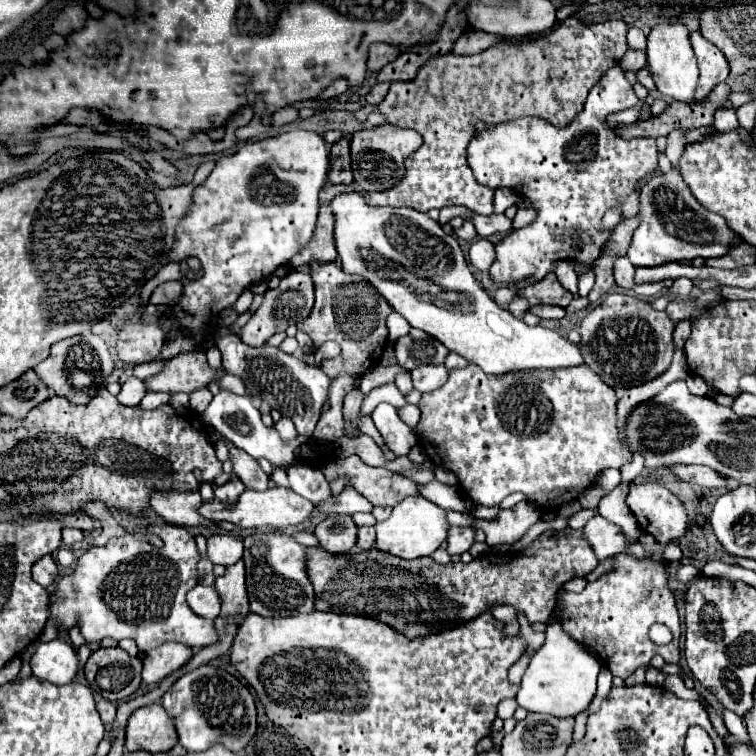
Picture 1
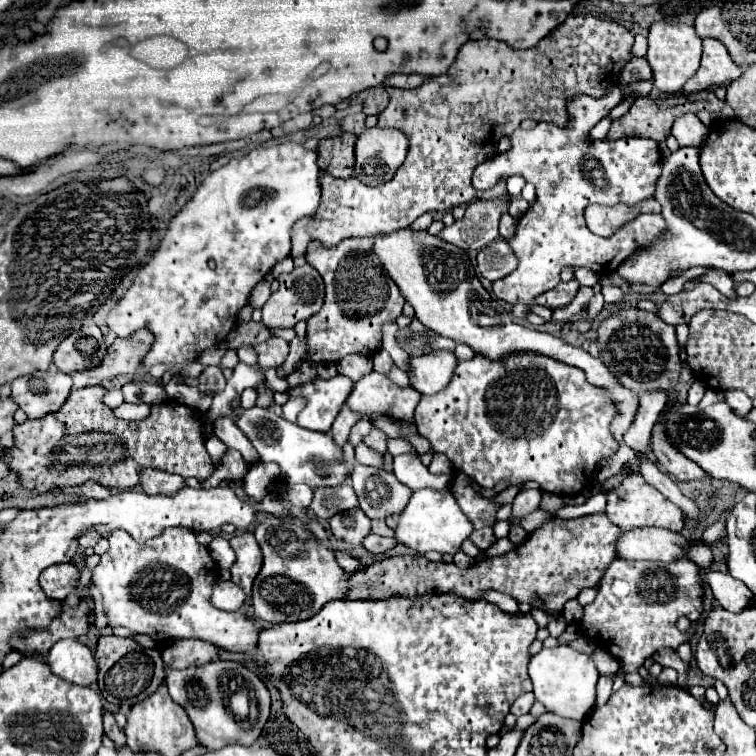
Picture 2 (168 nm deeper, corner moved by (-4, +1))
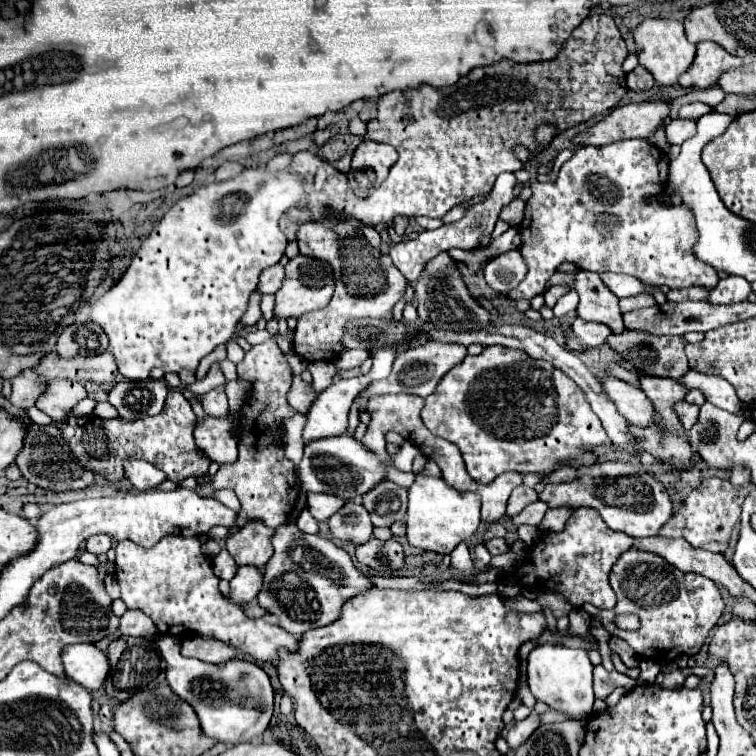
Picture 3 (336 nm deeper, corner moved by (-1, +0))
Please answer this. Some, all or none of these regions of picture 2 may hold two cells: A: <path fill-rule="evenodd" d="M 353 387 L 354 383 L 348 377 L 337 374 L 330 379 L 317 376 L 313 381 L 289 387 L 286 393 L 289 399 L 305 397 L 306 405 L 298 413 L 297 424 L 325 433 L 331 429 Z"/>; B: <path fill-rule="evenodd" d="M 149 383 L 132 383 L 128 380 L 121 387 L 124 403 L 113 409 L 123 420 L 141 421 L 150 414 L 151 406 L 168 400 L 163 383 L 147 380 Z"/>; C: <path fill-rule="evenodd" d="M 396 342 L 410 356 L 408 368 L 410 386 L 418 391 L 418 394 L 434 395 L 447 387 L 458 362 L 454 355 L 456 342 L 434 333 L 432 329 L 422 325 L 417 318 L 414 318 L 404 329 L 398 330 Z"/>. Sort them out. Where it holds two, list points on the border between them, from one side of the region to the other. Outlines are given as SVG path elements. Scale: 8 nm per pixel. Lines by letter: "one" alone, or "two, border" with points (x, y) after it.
A: one
B: two, border (124, 402), (147, 402), (151, 405)
C: two, border (453, 351), (448, 349), (433, 350), (410, 357)

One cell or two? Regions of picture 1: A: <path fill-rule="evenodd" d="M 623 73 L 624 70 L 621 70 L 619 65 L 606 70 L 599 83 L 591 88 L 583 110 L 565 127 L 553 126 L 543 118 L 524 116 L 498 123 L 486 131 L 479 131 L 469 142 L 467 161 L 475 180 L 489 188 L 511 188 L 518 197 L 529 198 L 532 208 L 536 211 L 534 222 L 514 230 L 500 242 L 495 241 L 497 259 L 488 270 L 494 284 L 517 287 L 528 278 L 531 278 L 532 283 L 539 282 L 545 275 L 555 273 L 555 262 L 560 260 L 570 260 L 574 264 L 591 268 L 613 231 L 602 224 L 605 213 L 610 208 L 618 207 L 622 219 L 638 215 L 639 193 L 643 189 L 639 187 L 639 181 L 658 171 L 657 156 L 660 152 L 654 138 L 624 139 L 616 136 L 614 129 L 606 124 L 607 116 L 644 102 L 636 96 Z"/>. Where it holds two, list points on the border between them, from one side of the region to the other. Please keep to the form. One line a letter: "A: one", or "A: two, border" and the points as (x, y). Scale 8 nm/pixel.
A: one

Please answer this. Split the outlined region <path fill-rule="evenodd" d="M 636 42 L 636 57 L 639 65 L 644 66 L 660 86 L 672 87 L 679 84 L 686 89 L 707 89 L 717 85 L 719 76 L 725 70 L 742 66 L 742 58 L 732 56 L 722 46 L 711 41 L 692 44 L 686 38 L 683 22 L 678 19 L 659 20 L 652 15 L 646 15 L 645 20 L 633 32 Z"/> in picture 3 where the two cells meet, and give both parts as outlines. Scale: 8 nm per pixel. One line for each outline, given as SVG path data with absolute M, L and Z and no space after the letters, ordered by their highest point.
M646 15L633 35L639 65L647 68L654 77L655 83L659 83L664 88L676 84L681 74L690 68L696 56L696 45L686 38L683 22L678 22L678 19L659 20L652 15Z
M711 41L696 45L697 52L692 65L677 80L681 88L707 89L717 85L719 76L725 70L742 66L742 58L732 56L722 46Z

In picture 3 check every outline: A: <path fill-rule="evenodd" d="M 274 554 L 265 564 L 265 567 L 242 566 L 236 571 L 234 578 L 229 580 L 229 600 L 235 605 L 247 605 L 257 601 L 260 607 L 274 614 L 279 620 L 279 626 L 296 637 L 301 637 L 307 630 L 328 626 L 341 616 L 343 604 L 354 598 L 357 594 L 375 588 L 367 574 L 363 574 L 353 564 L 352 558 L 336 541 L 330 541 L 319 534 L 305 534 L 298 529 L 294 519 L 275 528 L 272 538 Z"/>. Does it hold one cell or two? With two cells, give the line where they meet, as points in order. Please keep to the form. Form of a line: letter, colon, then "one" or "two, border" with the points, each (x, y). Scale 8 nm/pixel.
A: two, border (263, 567), (262, 583), (256, 599)

